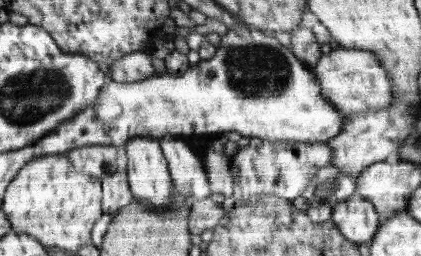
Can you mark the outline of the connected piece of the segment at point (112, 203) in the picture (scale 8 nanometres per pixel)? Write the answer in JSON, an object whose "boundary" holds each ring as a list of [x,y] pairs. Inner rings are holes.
{"boundary":[[[114,172],[101,179],[102,206],[106,214],[116,215],[118,210],[133,201],[132,188],[126,172]]]}

